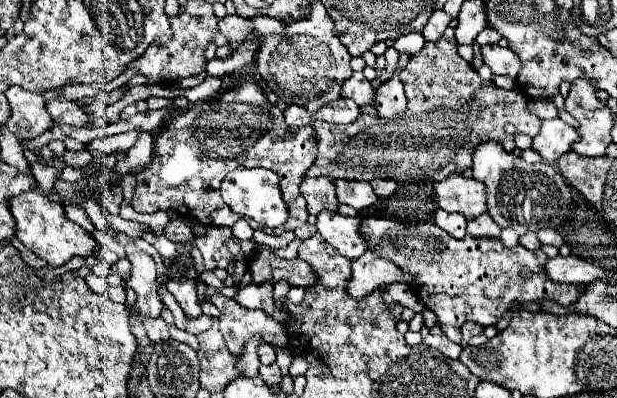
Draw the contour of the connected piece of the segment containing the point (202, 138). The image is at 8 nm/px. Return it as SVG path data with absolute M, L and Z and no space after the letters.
M243 83L211 101L191 105L165 123L155 137L151 163L137 173L133 209L139 213L171 209L205 227L233 227L241 217L223 203L219 193L223 177L237 167L265 167L279 175L281 193L289 207L289 221L281 231L293 231L307 223L309 217L299 183L313 161L315 129L301 127L301 131L291 131L283 123L283 111L269 103L263 89L255 83Z

